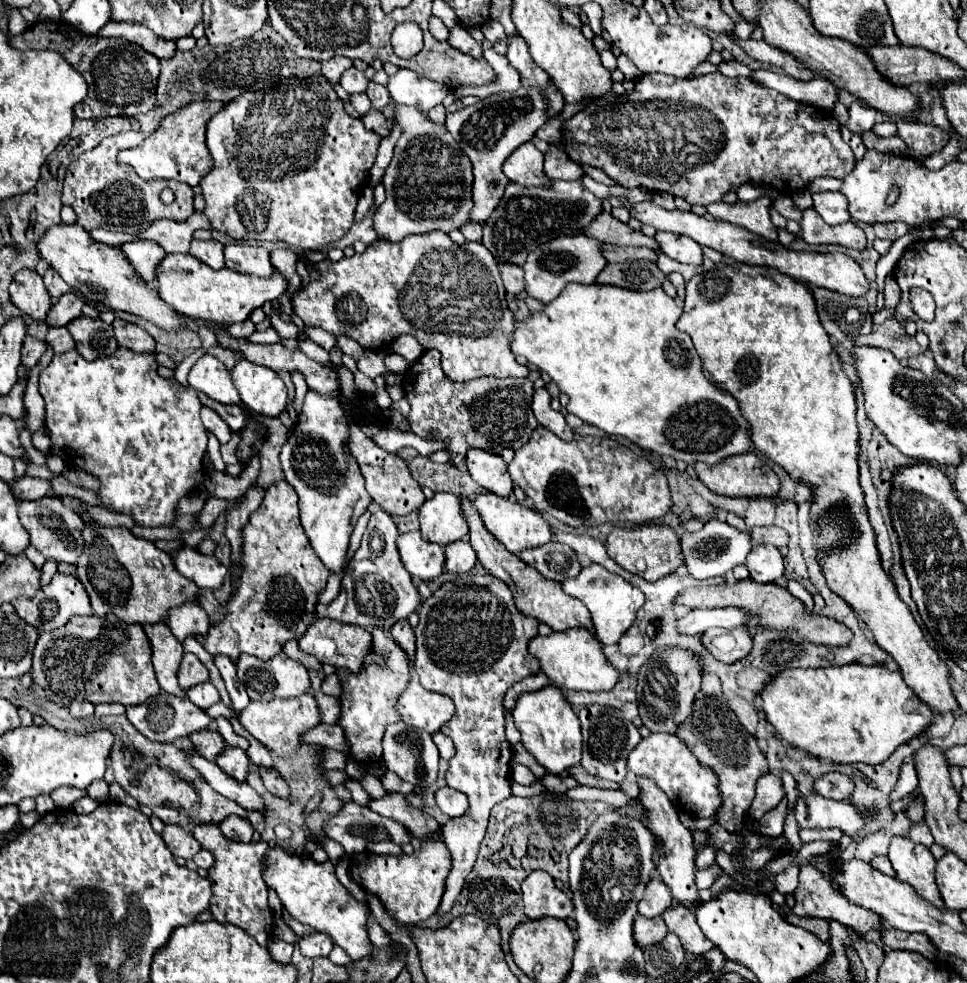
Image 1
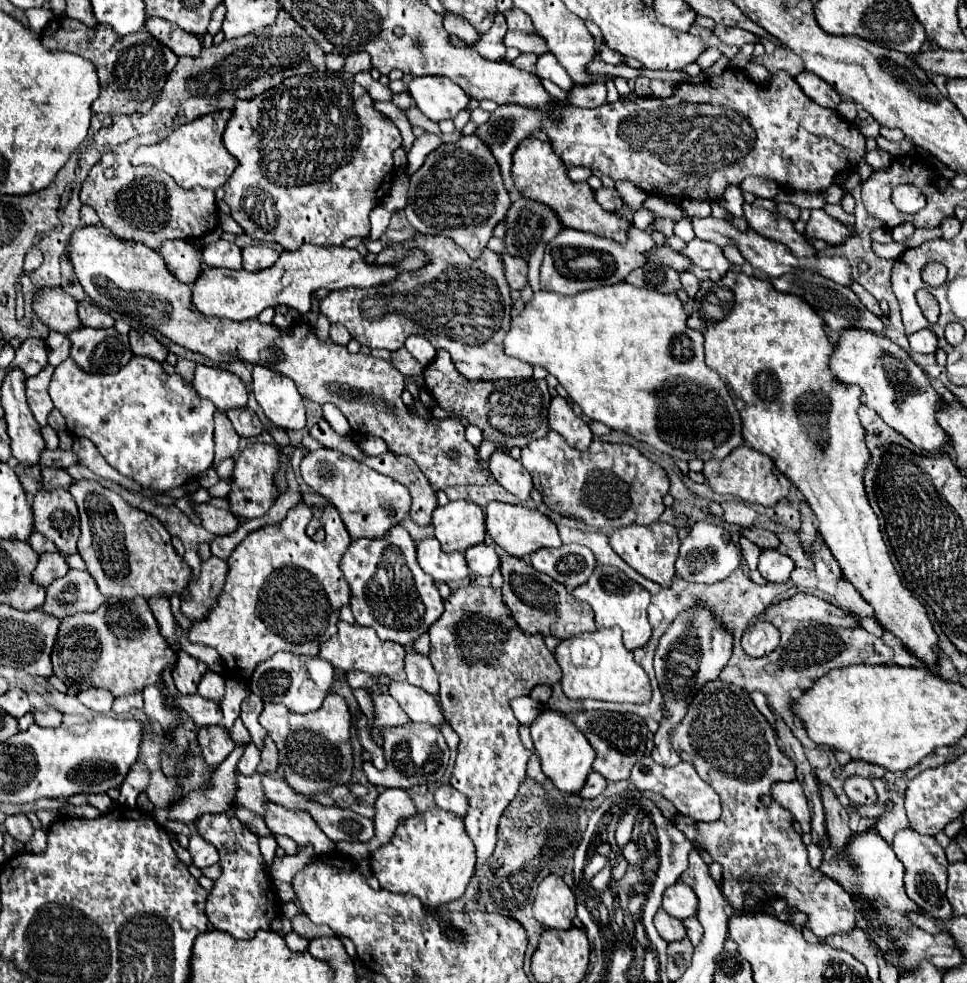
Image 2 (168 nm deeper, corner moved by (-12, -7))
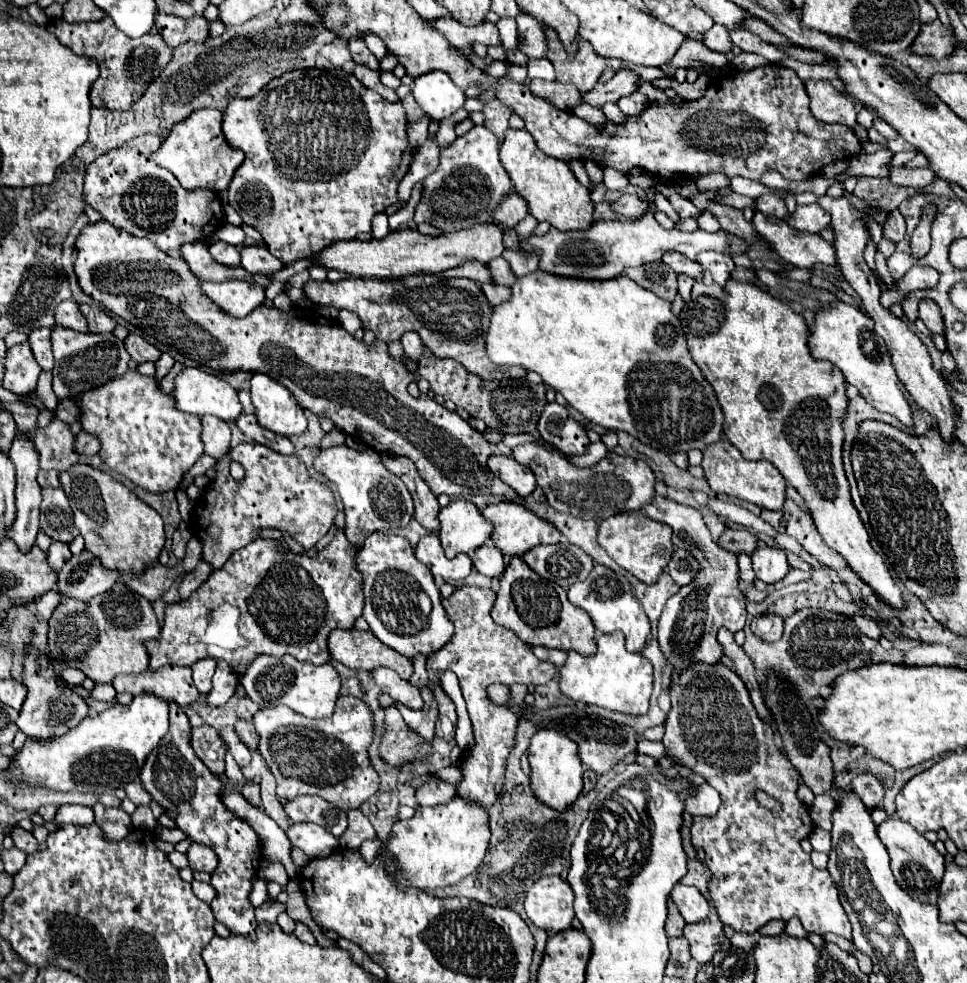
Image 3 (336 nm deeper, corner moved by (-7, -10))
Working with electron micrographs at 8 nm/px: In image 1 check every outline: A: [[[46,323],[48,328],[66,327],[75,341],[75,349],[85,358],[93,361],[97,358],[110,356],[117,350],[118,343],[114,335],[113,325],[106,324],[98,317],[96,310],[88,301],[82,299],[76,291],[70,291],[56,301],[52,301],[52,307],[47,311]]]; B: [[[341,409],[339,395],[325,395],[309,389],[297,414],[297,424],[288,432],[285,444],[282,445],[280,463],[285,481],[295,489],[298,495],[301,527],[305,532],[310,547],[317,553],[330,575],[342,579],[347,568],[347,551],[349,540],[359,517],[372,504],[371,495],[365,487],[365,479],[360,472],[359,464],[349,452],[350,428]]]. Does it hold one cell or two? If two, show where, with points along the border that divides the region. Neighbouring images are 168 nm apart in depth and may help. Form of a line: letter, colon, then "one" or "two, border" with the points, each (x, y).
A: two, border (97, 317), (79, 315), (65, 326)
B: one

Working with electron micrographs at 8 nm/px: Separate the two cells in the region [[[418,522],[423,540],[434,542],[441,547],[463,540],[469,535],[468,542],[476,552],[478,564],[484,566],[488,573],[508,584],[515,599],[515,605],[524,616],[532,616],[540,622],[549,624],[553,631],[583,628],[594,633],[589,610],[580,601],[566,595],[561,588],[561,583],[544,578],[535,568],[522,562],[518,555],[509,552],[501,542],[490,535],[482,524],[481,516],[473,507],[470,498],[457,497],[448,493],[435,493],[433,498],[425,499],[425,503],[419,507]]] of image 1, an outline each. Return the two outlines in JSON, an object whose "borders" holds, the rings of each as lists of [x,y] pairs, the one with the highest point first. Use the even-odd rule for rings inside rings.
{"borders":[[[[435,493],[433,498],[425,499],[425,503],[418,509],[420,534],[426,542],[434,542],[441,547],[463,540],[469,535],[466,520],[461,514],[460,497],[448,493]]],[[[460,497],[460,506],[461,514],[469,528],[468,542],[476,552],[478,564],[484,566],[488,573],[508,584],[515,599],[515,605],[524,616],[532,616],[532,618],[537,618],[540,622],[549,624],[553,631],[583,628],[594,633],[590,612],[580,601],[566,595],[561,588],[561,583],[544,578],[535,568],[522,562],[518,555],[509,552],[501,542],[497,541],[493,535],[490,535],[490,532],[486,531],[484,524],[482,524],[481,516],[473,507],[470,498]]]]}

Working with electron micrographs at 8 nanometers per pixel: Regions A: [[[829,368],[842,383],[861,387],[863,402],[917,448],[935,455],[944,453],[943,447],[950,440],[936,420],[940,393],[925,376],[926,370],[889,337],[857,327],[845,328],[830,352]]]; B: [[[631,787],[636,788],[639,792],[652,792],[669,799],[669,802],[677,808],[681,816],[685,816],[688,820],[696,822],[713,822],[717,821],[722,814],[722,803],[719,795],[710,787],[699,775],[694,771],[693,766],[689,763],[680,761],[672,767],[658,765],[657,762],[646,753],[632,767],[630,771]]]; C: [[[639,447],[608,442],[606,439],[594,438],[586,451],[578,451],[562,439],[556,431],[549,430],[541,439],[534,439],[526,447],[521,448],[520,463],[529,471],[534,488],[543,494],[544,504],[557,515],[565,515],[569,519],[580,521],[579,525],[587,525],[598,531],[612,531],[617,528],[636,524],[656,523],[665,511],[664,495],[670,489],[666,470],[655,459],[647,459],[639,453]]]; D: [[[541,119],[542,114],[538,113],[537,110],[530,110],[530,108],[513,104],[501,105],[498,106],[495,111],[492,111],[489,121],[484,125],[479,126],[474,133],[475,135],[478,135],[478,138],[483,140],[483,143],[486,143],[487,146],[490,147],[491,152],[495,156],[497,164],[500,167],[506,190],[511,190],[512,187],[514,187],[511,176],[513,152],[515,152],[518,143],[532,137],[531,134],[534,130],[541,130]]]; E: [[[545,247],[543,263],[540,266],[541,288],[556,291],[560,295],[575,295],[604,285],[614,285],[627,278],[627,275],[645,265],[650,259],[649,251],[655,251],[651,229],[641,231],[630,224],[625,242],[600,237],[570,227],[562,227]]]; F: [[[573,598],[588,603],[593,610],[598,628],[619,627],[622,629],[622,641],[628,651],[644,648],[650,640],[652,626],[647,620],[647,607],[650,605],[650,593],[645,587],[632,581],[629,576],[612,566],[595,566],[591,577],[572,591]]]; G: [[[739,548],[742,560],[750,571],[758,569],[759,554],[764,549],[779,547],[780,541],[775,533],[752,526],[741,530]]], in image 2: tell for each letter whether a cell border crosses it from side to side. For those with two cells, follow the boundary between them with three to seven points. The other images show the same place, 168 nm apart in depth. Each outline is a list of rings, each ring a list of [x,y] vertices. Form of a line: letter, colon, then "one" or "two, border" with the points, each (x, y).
A: one
B: one
C: one
D: one
E: one
F: one
G: two, border (742, 535), (752, 542), (762, 549)

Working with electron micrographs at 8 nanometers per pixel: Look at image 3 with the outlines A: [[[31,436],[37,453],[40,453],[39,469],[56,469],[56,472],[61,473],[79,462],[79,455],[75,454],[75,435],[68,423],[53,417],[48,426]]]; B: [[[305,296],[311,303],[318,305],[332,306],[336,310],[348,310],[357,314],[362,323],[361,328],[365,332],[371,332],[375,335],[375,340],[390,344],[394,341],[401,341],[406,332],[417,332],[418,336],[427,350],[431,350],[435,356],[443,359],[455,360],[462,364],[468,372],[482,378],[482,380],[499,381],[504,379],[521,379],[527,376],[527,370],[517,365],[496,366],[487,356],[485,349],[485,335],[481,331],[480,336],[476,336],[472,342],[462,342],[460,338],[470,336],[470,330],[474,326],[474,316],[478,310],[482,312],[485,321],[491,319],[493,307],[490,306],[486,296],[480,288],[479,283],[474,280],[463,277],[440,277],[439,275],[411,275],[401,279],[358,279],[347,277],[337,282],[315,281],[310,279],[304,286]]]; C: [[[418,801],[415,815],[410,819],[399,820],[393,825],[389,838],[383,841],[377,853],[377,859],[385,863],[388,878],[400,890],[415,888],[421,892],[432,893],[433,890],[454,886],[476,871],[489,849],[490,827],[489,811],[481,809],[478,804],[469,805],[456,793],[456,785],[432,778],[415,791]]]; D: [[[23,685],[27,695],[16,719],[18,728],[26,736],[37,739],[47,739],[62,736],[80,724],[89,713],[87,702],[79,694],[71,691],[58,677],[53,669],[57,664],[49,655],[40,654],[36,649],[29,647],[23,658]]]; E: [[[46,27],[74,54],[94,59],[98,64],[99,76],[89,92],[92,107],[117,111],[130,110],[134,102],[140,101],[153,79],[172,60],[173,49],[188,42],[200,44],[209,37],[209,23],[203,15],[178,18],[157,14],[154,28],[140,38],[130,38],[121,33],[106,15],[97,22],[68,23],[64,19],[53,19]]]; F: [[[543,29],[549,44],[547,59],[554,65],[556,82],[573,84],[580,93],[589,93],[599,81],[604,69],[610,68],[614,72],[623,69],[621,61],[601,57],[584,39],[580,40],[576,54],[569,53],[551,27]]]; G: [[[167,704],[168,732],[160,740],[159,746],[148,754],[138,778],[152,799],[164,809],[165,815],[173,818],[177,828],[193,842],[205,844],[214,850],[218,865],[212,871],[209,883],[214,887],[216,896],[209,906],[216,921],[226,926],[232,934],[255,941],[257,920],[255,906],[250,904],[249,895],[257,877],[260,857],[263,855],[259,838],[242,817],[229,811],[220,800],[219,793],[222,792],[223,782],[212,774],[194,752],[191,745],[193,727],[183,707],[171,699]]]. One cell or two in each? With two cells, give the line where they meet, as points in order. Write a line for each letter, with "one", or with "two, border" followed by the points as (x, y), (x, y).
A: one
B: one
C: two, border (456, 795), (446, 804), (418, 805)
D: one
E: two, border (154, 28), (161, 38), (172, 49)
F: one
G: one

